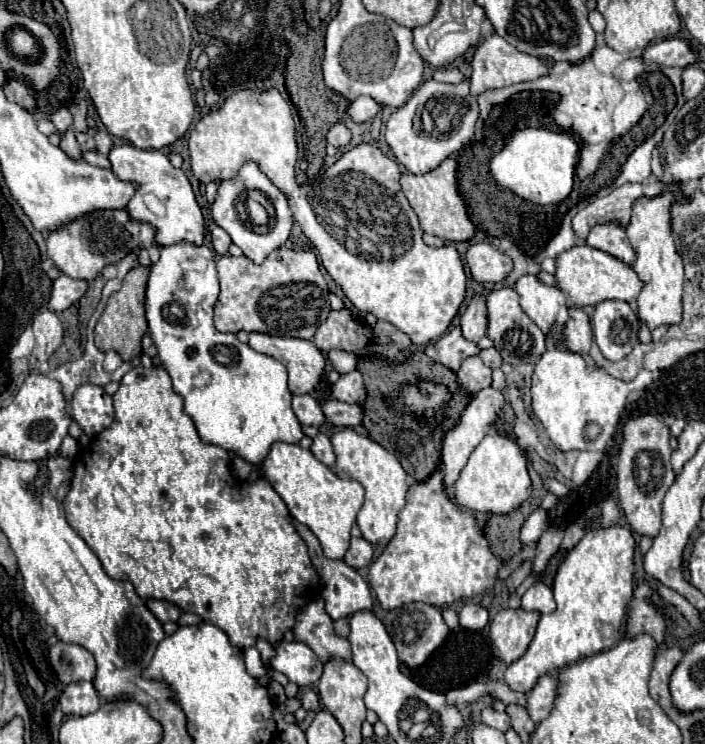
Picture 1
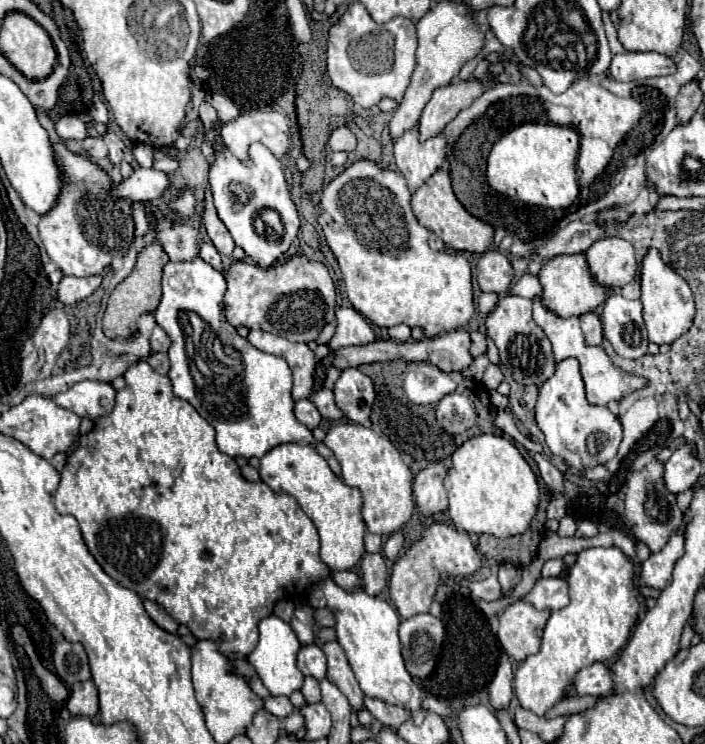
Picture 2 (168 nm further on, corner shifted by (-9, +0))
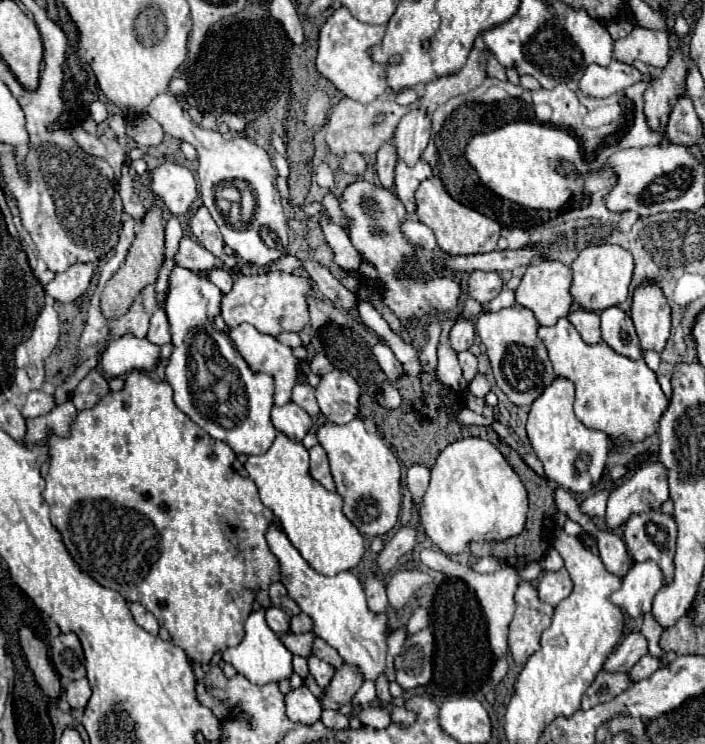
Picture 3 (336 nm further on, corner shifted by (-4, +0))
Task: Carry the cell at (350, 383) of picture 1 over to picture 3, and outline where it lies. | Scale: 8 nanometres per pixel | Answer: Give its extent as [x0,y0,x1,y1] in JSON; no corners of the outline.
[315,370,361,424]

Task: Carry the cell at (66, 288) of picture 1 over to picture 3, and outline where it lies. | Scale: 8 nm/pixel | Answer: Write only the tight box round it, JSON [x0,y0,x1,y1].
[45,264,93,302]

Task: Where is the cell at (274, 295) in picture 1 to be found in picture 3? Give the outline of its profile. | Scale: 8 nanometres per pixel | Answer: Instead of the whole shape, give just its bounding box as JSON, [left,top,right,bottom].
[221,272,313,336]

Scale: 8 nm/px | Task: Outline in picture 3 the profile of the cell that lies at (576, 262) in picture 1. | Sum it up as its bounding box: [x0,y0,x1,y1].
[515,260,573,326]

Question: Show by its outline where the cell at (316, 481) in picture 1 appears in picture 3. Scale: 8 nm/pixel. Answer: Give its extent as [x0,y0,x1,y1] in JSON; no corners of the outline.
[245,434,365,576]

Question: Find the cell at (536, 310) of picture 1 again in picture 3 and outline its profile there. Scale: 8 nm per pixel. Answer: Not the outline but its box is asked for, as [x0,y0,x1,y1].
[539,318,669,442]

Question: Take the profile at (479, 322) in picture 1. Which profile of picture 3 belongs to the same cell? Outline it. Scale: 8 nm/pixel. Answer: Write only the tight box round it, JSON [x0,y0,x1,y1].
[457,350,477,382]

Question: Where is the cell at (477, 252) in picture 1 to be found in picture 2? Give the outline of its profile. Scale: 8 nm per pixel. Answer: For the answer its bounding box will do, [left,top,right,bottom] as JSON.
[476,252,512,294]

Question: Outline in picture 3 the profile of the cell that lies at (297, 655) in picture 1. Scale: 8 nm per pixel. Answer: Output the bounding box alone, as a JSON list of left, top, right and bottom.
[307,654,335,688]

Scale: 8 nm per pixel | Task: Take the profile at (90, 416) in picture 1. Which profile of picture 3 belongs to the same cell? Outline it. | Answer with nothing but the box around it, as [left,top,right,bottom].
[21,390,57,418]

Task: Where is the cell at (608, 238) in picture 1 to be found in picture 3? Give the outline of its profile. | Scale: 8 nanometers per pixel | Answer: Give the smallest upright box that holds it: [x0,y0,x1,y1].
[571,244,633,312]

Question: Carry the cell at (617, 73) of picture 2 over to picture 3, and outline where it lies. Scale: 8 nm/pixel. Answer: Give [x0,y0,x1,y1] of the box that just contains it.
[581,58,643,98]

